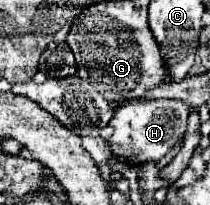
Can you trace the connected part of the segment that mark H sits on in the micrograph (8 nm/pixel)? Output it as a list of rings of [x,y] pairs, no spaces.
[[[138,99],[128,101],[110,119],[110,125],[114,127],[114,135],[108,139],[112,153],[116,157],[128,159],[128,163],[132,165],[142,165],[150,161],[158,163],[186,133],[188,115],[190,107],[176,99],[158,99],[154,103],[140,103]]]

